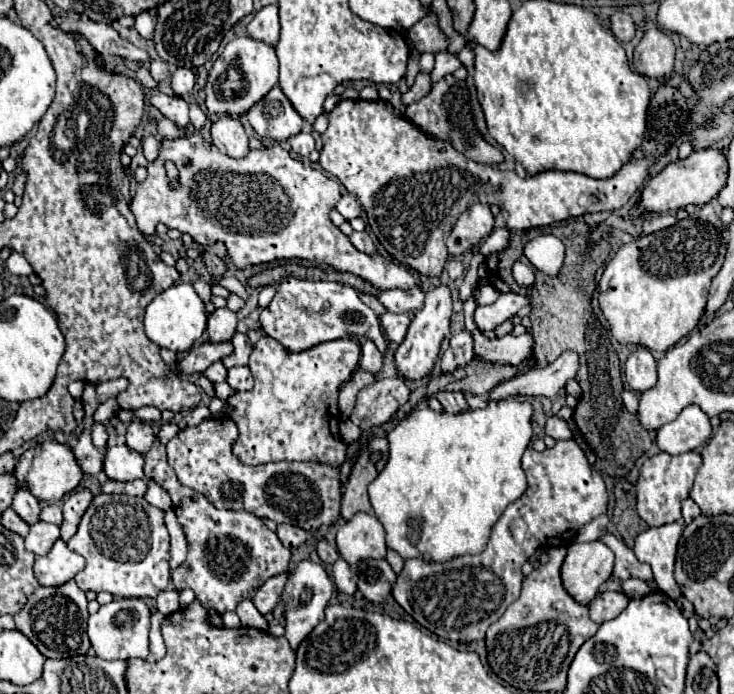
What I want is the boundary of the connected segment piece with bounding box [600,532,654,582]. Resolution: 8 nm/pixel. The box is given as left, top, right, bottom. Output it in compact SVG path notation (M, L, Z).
M604 532L600 536L600 540L616 554L616 564L614 564L614 578L618 580L628 580L628 578L640 578L644 582L652 582L654 580L654 574L652 574L652 568L648 564L642 564L638 562L636 554L626 548L626 544L616 538L612 532Z

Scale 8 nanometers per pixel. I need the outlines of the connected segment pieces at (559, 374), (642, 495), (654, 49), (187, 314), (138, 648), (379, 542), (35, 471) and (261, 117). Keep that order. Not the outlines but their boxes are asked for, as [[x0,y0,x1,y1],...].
[[490,352,580,398],[636,450,702,526],[634,20,674,78],[146,284,206,352],[88,598,150,660],[336,512,386,564],[14,440,84,502],[248,86,304,140]]

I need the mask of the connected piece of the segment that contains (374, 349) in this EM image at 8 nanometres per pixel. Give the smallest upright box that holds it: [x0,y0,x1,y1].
[360,340,382,374]

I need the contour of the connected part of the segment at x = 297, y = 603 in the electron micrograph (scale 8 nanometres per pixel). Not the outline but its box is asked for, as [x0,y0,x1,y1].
[282,560,334,650]

